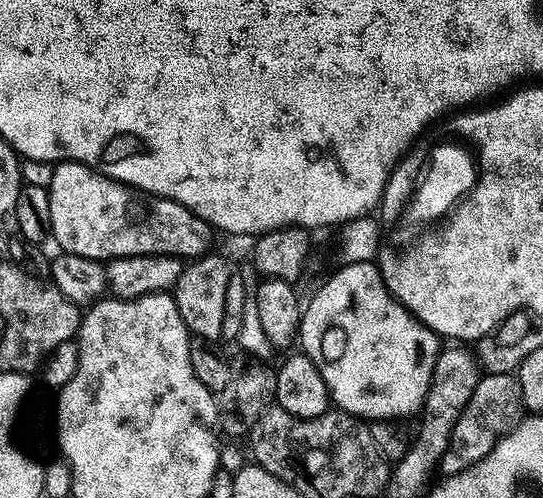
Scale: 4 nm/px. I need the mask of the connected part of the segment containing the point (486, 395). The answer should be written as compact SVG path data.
M486 372L479 380L476 390L472 390L472 398L457 413L452 430L451 440L444 450L440 463L443 477L455 476L468 466L480 462L494 448L499 447L503 436L523 419L524 407L521 400L521 388L517 375L508 372Z

